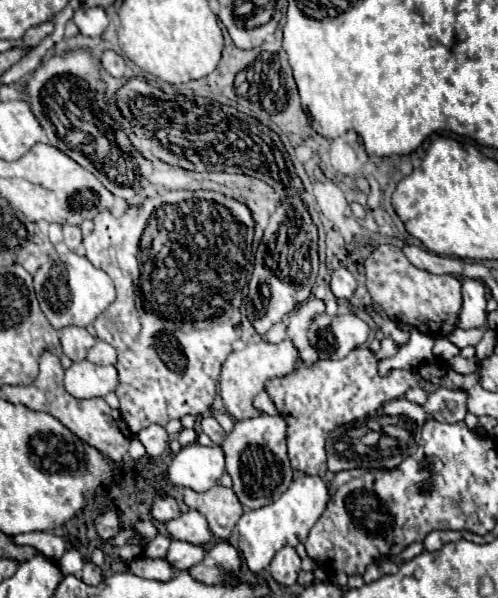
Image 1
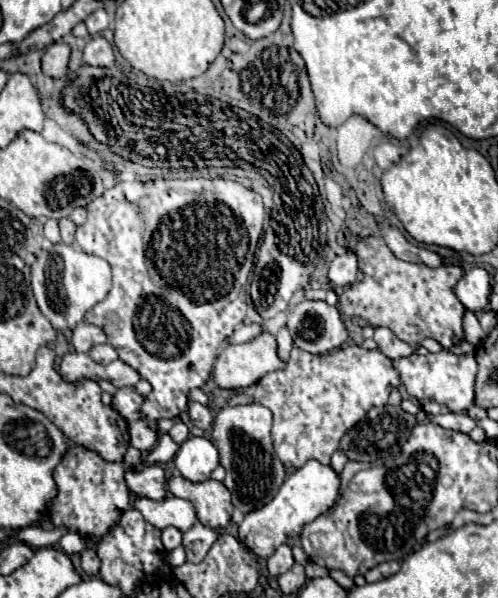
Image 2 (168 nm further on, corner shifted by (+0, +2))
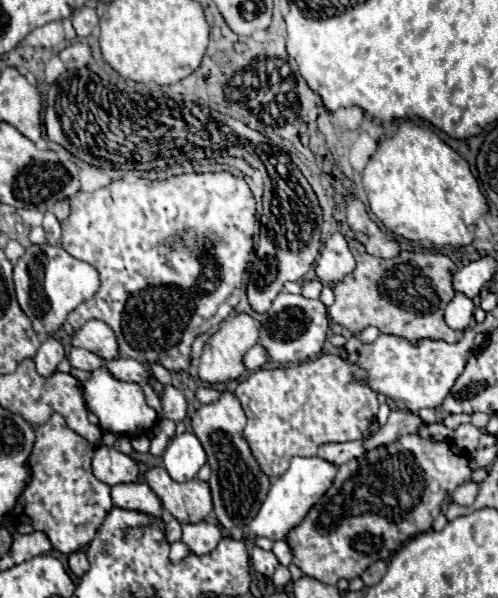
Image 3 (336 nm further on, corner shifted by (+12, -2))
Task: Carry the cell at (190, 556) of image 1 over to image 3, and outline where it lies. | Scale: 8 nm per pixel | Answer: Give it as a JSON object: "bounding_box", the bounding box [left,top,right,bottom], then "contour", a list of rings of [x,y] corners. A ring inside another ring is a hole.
{"bounding_box":[182,522,222,554],"contour":[[[210,522],[182,524],[182,532],[184,532],[182,542],[188,544],[192,554],[208,554],[222,540],[220,528],[216,524],[210,524]]]}

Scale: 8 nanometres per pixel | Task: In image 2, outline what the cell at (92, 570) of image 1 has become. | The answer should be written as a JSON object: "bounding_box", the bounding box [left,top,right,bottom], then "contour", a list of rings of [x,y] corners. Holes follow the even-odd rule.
{"bounding_box":[80,548,100,576],"contour":[[[86,548],[80,556],[82,556],[82,570],[84,570],[88,576],[98,576],[100,560],[98,560],[98,556],[96,556],[96,550]]]}

